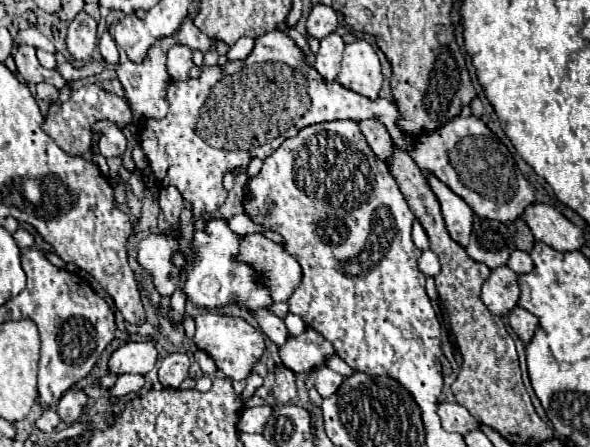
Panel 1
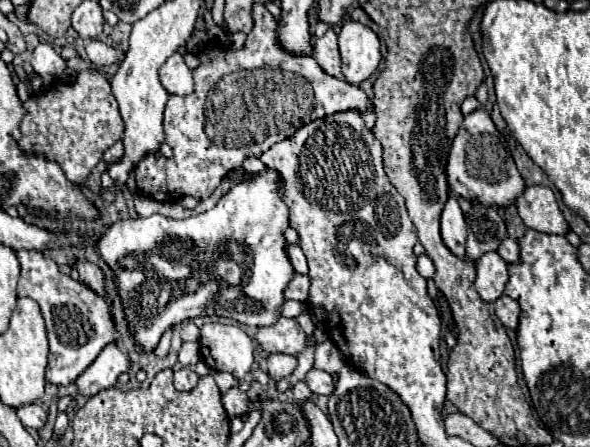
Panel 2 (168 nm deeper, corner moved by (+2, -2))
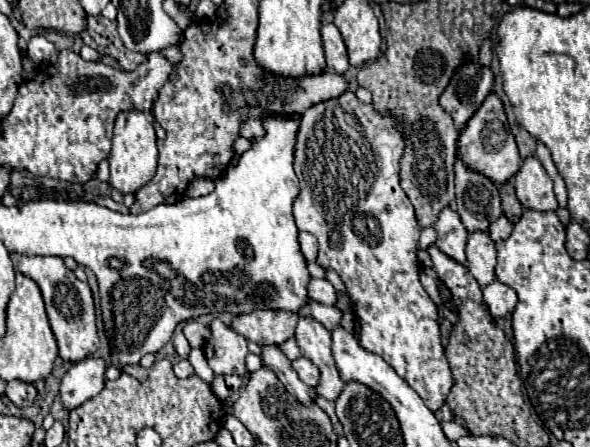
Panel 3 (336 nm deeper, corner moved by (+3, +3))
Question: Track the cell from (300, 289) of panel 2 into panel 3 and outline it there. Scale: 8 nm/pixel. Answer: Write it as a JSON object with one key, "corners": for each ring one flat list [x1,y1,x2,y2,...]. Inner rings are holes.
{"corners":[[312,278,308,282,308,296,326,306,334,306,334,302,336,302,336,290,332,288,332,284,328,280]]}

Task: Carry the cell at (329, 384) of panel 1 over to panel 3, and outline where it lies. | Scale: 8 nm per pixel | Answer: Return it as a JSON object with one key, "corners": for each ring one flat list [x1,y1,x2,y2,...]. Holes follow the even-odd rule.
{"corners":[[296,358,296,360,292,362,292,366,294,366,294,370,296,370,298,376,300,376,300,380,302,380,306,386,316,388,316,384,320,382,320,370,318,370,308,358]]}

